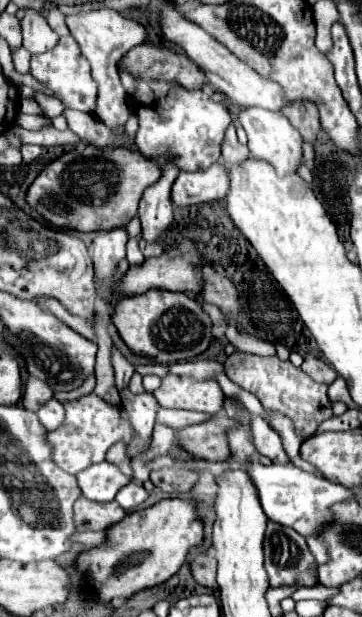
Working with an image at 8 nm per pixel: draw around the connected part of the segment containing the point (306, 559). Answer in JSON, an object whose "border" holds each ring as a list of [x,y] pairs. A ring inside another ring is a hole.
{"border":[[[268,523],[264,537],[264,567],[270,587],[280,587],[292,585],[302,571],[316,567],[316,561],[300,533],[280,523]]]}

